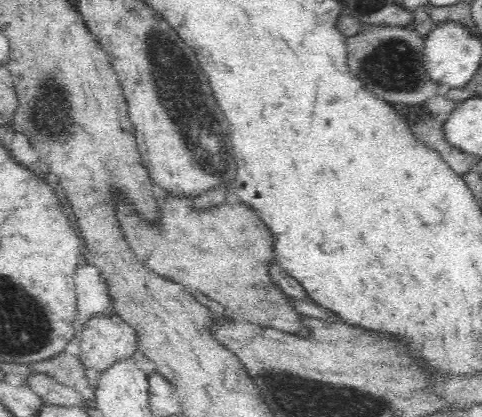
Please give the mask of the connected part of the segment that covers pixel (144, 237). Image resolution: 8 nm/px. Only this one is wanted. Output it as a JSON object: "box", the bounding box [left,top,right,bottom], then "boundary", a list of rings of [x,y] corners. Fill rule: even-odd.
{"box":[117,197,312,337],"boundary":[[[169,197],[163,207],[161,227],[145,227],[141,219],[127,217],[137,215],[133,207],[121,207],[117,215],[121,215],[121,227],[133,253],[151,271],[165,277],[169,275],[187,287],[195,287],[209,299],[231,309],[229,314],[233,317],[257,326],[277,328],[287,334],[312,337],[312,328],[304,323],[305,315],[296,310],[295,299],[286,295],[272,280],[276,242],[272,230],[239,199],[235,201],[231,197],[223,205],[199,213],[191,209],[189,199]],[[201,249],[209,251],[209,255],[199,255]]]}

